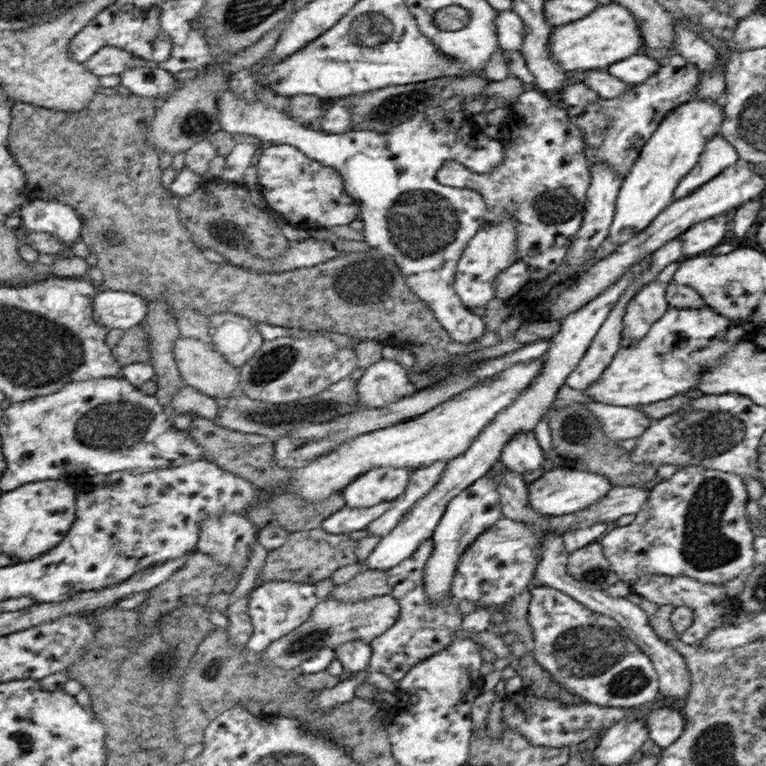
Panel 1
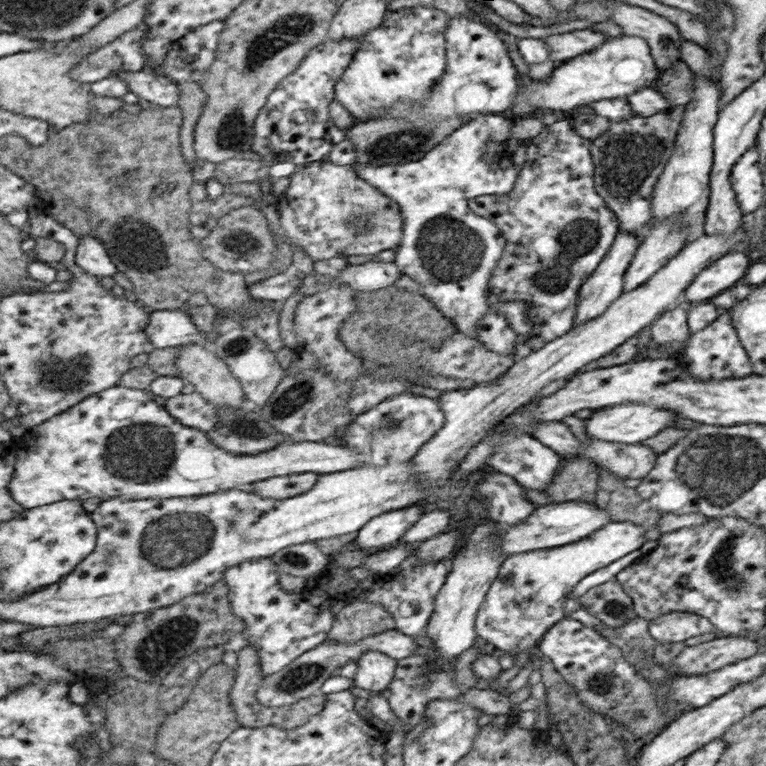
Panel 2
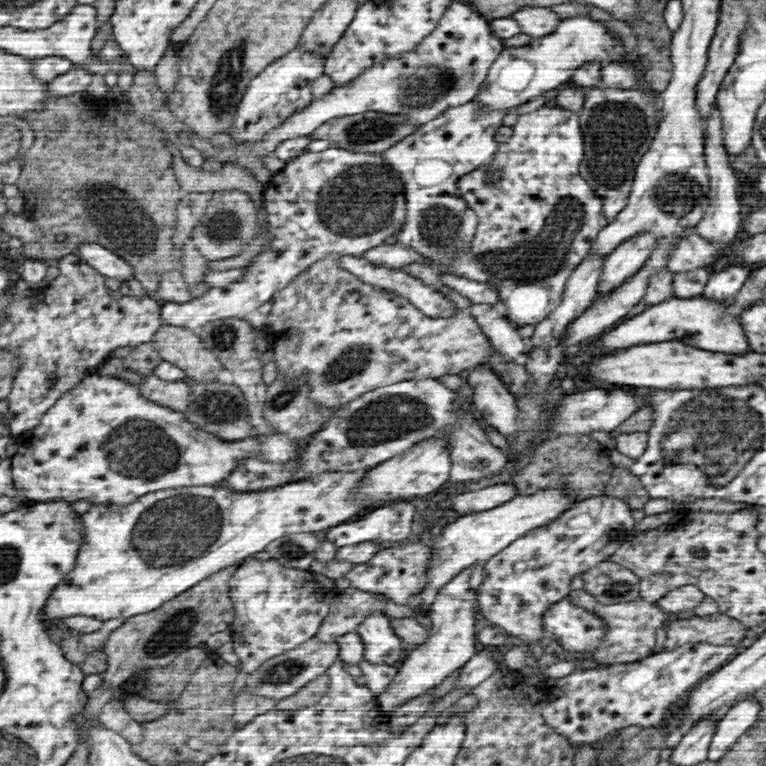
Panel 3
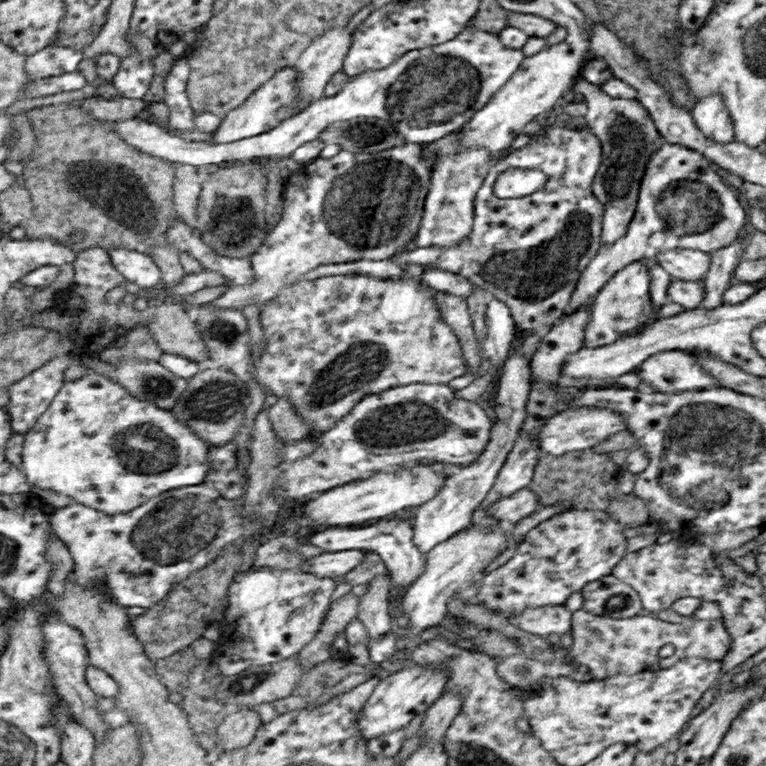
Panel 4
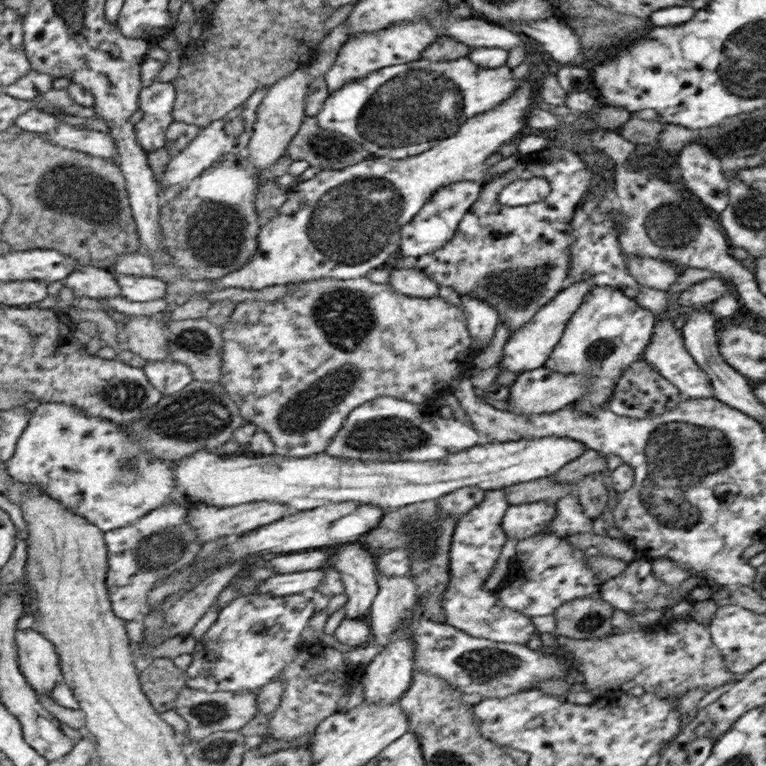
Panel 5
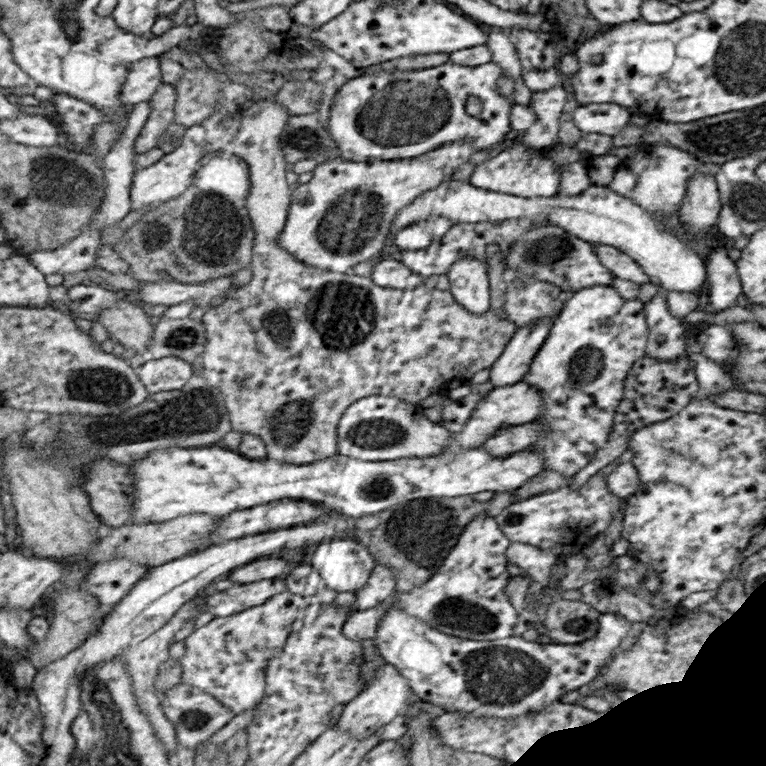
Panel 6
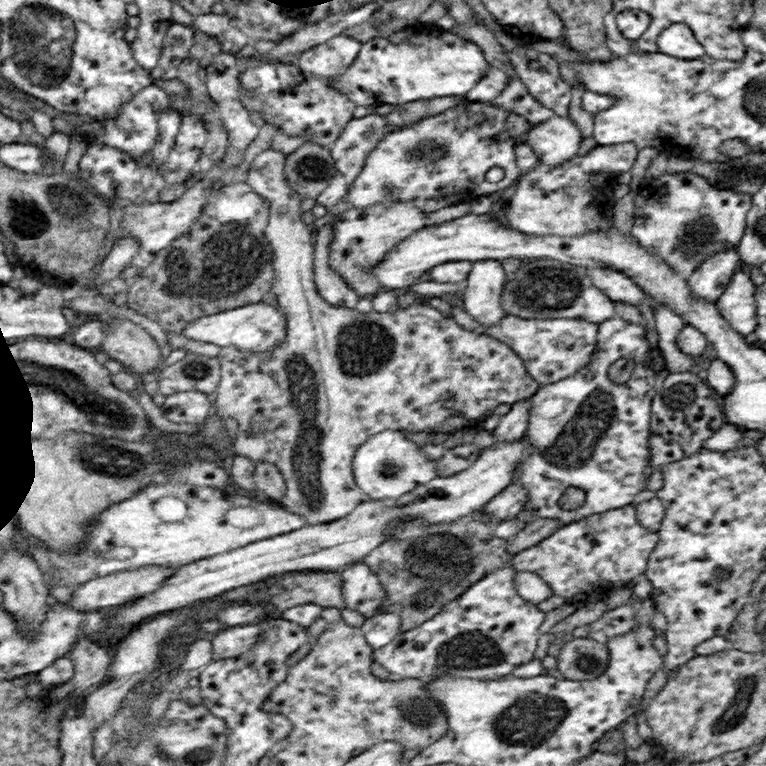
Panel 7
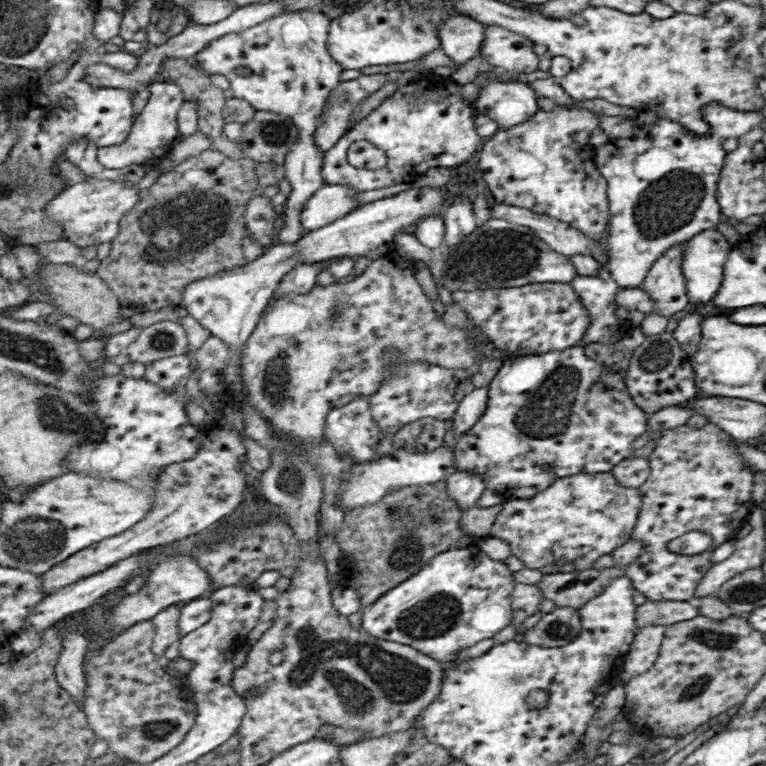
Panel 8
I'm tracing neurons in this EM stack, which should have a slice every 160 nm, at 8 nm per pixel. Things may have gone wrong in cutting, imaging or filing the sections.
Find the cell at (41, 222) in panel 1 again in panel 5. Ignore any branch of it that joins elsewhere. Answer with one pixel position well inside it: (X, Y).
(136, 289)

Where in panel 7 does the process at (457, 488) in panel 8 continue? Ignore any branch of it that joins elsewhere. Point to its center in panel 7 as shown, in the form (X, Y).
(503, 508)

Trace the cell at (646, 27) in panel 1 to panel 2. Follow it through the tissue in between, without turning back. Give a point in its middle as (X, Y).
(664, 39)

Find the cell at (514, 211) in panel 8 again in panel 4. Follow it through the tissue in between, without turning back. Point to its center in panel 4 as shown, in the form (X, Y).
(681, 264)

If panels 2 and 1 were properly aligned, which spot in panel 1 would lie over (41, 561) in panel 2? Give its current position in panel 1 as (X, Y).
(19, 546)

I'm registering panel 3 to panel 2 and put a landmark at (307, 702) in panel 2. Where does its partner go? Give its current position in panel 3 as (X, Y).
(317, 686)

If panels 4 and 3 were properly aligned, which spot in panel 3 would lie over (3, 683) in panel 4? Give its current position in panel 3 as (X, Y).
(1, 692)

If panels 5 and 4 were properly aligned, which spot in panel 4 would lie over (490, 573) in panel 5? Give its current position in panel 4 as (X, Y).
(503, 558)

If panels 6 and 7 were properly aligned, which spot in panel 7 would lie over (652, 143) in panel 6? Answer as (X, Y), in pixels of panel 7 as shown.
(677, 179)

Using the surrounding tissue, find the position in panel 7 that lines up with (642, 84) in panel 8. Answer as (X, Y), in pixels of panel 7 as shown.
(667, 120)

